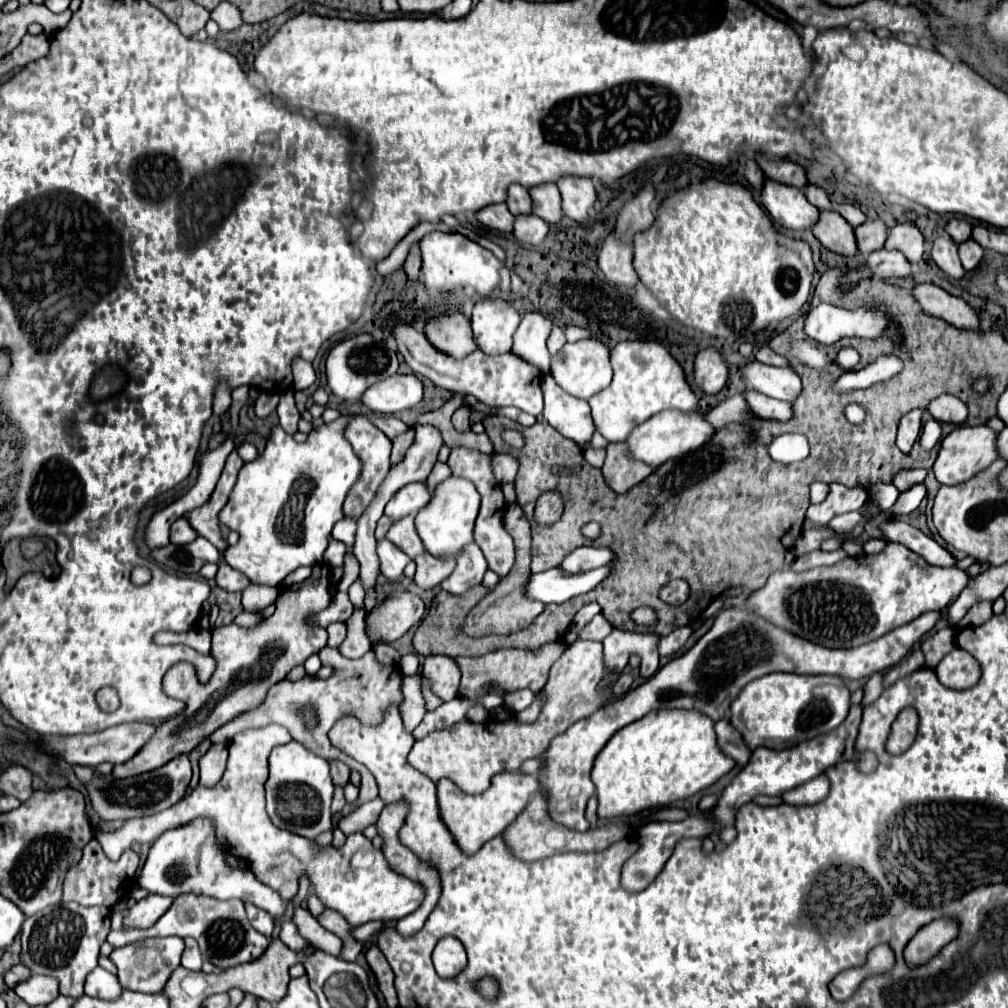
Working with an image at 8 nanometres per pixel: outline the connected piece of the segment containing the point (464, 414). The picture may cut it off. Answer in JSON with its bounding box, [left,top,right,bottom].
[452,408,470,432]

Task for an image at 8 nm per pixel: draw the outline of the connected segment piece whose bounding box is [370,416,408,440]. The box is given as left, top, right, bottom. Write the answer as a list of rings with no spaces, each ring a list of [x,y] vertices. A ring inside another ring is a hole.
[[[370,416],[370,418],[372,418],[372,422],[374,422],[390,440],[394,440],[396,434],[402,434],[404,430],[408,430],[408,426],[406,426],[404,422],[400,422],[398,418],[394,418],[394,416]]]

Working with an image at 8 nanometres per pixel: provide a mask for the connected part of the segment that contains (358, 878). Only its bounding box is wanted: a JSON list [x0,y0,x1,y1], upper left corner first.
[96,726,424,926]

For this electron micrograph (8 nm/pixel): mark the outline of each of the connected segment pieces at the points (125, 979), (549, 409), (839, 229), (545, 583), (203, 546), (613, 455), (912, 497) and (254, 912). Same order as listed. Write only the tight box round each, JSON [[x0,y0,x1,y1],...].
[[110,936,184,992],[541,374,594,446],[812,212,858,256],[526,564,614,604],[152,536,222,574],[602,444,652,492],[888,484,926,516],[246,904,274,938]]

